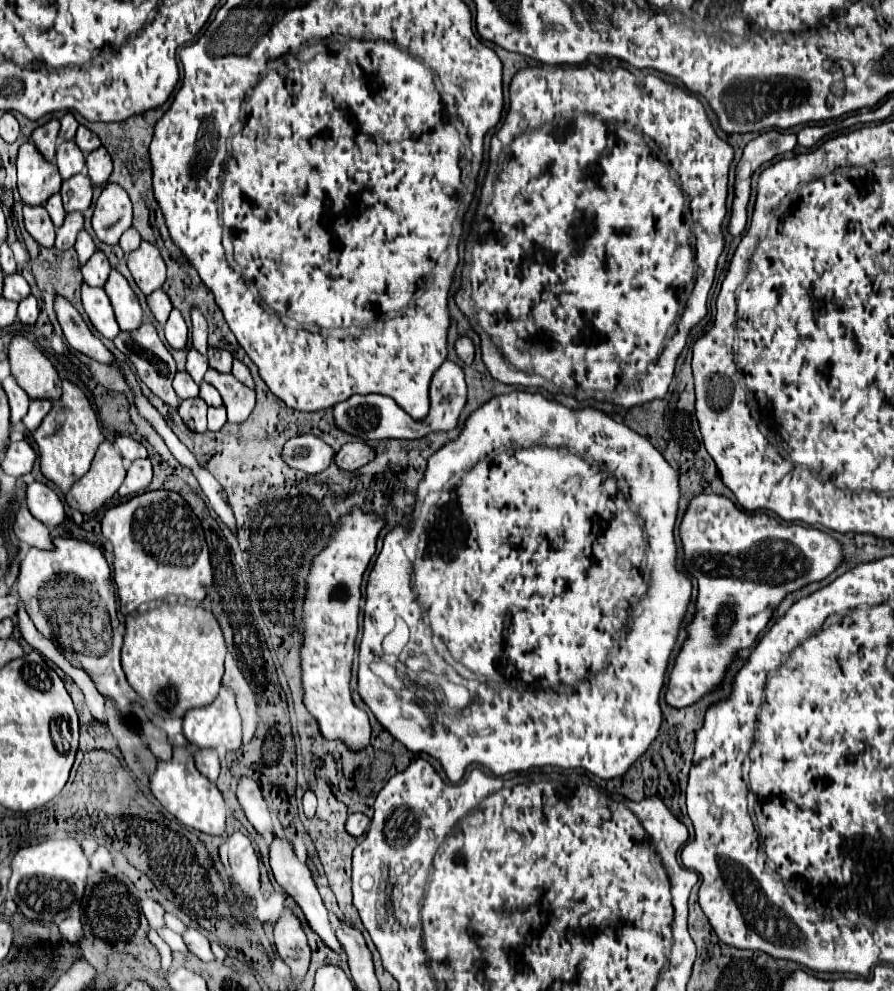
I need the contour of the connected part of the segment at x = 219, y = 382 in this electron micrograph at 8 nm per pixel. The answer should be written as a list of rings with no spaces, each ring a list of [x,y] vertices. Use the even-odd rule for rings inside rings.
[[[209,369],[205,373],[205,381],[211,383],[221,393],[225,401],[229,423],[241,423],[251,415],[255,407],[253,389],[245,387],[243,383],[237,383],[237,379],[231,373],[219,373],[215,369]]]

